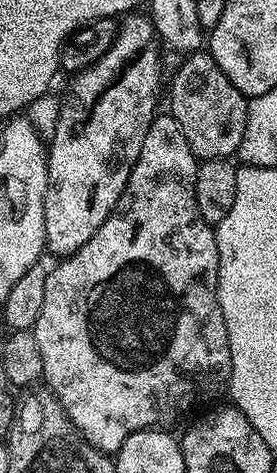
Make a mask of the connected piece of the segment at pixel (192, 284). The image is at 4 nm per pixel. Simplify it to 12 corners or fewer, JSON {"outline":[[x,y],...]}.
{"outline":[[156,114],[33,328],[83,438],[231,382],[199,163]]}

